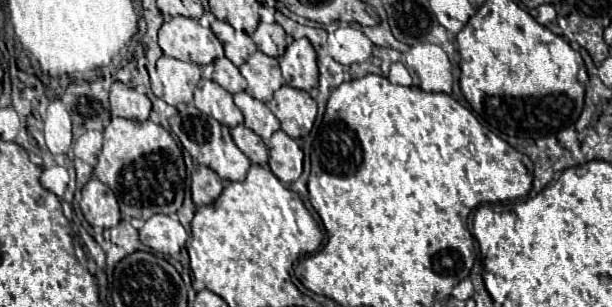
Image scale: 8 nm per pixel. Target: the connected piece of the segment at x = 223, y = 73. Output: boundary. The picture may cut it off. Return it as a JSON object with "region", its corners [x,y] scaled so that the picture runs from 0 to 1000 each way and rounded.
{"region":[[[355,189],[351,202],[332,215],[332,248],[355,267],[358,280],[364,280],[371,300],[387,306],[394,293],[400,293],[400,254],[394,248],[391,221],[374,195],[374,189]]]}

